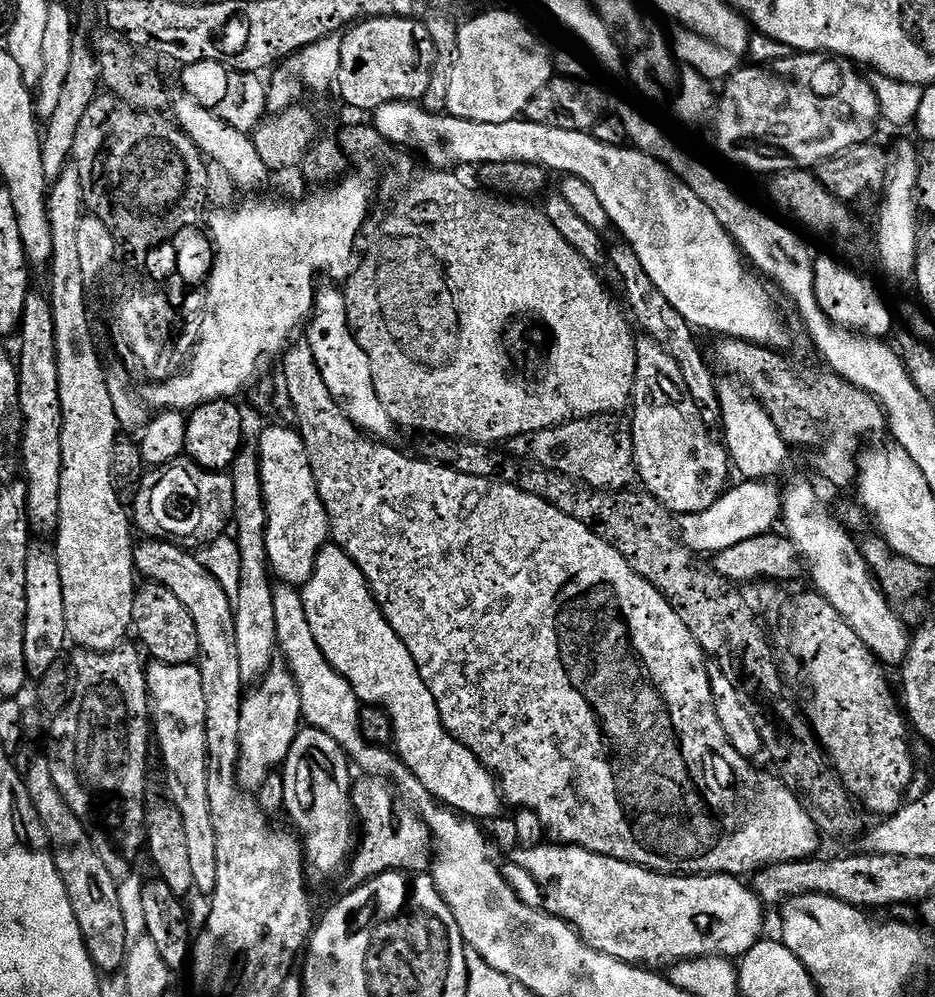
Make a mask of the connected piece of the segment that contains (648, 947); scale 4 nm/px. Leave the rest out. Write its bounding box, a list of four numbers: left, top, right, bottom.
[522,842,765,970]

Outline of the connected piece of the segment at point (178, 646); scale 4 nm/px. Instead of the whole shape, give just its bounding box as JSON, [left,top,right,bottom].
[132,582,200,664]

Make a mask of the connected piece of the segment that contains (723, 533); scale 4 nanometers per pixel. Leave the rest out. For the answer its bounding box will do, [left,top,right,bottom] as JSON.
[679,480,782,554]

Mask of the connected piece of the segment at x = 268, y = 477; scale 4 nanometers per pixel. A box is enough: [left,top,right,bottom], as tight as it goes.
[256,426,330,586]

